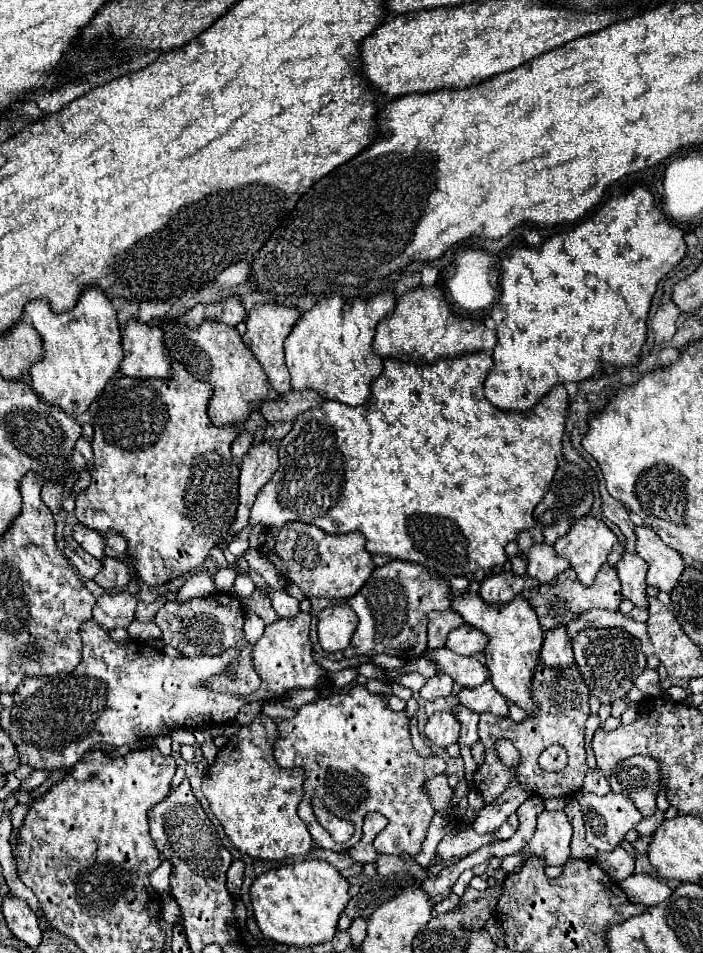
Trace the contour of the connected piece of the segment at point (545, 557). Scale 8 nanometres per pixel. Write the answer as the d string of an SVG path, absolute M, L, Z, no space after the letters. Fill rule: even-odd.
M535 544L535 548L525 552L527 556L527 574L531 578L537 578L541 584L549 584L553 578L559 576L559 572L565 572L571 568L571 564L561 558L553 546L549 544Z

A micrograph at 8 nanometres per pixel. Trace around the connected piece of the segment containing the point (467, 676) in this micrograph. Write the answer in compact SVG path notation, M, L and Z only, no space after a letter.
M439 648L431 650L429 660L433 660L441 672L449 674L463 688L475 688L489 680L489 670L475 656L461 656L447 648Z

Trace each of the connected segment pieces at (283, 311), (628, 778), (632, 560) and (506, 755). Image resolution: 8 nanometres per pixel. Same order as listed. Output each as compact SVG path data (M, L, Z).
M265 304L265 306L255 306L249 316L247 316L247 332L243 336L245 346L255 354L257 362L263 366L267 378L269 378L269 386L273 390L277 390L281 396L291 392L291 384L289 384L289 372L285 368L285 360L283 360L283 342L289 336L289 332L293 330L293 324L299 318L299 310L297 308L287 308L287 306L273 306L273 304Z
M633 756L615 766L609 776L611 792L627 796L643 816L653 816L657 810L655 798L659 792L659 764L647 756Z
M627 550L623 552L623 558L617 562L617 572L619 572L619 580L621 580L621 592L625 598L629 598L637 608L647 608L647 582L645 582L645 574L647 574L647 564L641 556L637 554L629 554Z
M499 740L497 742L497 754L499 754L499 758L503 762L507 762L507 766L517 764L517 760L519 760L519 752L517 752L517 748L509 740Z

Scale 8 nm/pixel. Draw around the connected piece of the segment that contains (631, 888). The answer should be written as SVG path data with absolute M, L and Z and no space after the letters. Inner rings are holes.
M631 874L619 886L627 894L629 902L641 906L655 906L671 896L671 888L663 880L657 880L647 874Z

